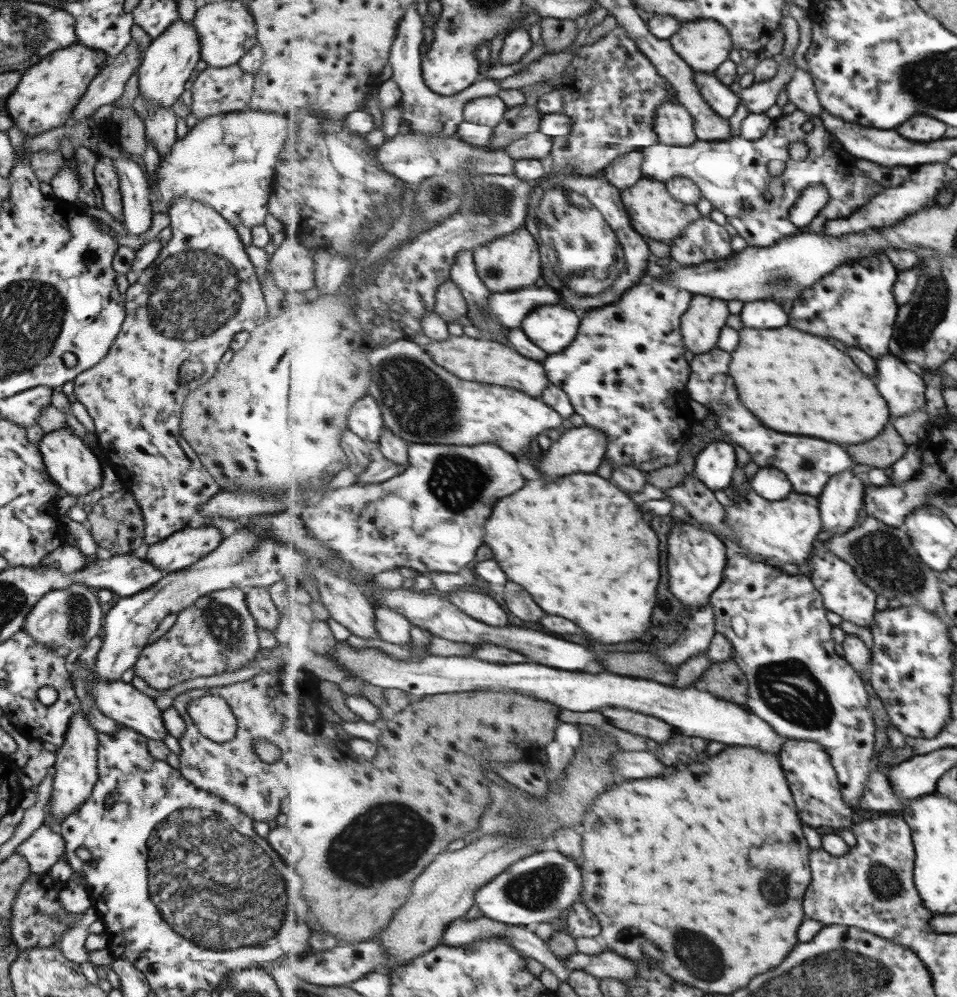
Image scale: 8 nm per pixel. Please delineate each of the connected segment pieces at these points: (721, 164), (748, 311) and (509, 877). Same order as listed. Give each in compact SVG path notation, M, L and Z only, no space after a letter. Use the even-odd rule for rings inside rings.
M798 109L789 115L781 115L779 118L775 119L773 125L771 126L771 129L768 131L768 134L756 141L747 141L743 139L741 136L739 136L739 137L731 137L730 139L727 140L705 141L697 139L695 143L689 146L671 146L660 142L659 144L656 144L653 147L645 147L642 151L643 151L642 171L644 174L643 177L651 177L663 181L664 183L669 182L669 180L674 179L676 176L686 176L687 178L690 178L691 180L693 180L693 182L696 182L700 186L702 195L712 203L713 208L718 209L723 214L725 214L728 223L731 224L731 226L733 226L733 228L735 228L735 230L737 231L737 234L739 234L741 238L745 239L749 243L749 246L752 247L761 247L761 248L771 247L774 244L777 244L783 238L791 237L794 235L800 235L801 233L813 233L821 235L823 232L827 230L827 224L830 223L830 220L837 220L841 219L842 217L851 216L859 207L866 205L875 196L877 196L877 194L875 194L875 192L877 192L877 189L871 189L871 186L873 185L879 186L880 188L879 192L883 190L883 187L879 185L878 182L865 176L865 172L863 171L857 172L857 166L855 166L855 162L857 162L858 158L847 152L846 148L843 146L843 144L841 144L841 141L833 133L828 132L827 128L823 126L821 117L813 116L810 113ZM800 140L802 140L809 147L809 156L807 156L807 158L805 158L805 160L803 160L802 163L789 160L789 158L783 158L785 154L781 154L781 150L785 152L789 144L793 144L794 142L799 142ZM771 160L783 160L783 162L787 163L787 169L785 169L786 171L783 173L783 176L770 175L769 164ZM817 185L823 185L829 189L829 194L831 195L830 201L828 202L828 205L825 206L825 208L823 208L821 212L819 212L817 218L815 218L815 220L813 220L811 224L809 224L807 227L797 227L794 224L794 222L791 222L790 219L791 207L795 206L795 203L797 202L797 200L799 200L799 197L803 194L804 190L807 190L809 187ZM766 190L768 190L771 193L772 196L771 200L766 198Z
M756 300L745 303L742 316L747 328L781 328L789 324L789 314L774 300Z
M553 846L548 850L535 853L528 858L513 864L513 866L499 875L498 878L488 882L478 890L476 905L481 907L483 914L491 920L496 920L509 925L534 927L541 922L551 923L580 900L583 890L583 873L580 863L576 863L565 854L558 852Z

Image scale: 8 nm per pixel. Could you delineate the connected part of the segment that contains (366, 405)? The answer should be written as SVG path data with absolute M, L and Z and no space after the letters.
M369 394L359 399L351 409L349 425L363 440L379 443L379 430L386 427L386 421L378 400Z

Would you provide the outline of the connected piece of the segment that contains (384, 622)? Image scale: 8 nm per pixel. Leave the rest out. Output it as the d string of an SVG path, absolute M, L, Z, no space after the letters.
M376 608L376 625L379 639L395 645L411 643L411 630L414 624L404 616L391 610L391 608Z

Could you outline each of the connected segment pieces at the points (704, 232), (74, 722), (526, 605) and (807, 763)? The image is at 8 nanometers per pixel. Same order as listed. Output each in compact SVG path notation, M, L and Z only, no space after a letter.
M702 217L692 223L685 235L669 243L671 258L683 267L699 265L734 255L733 237L725 226Z
M79 708L77 713L71 717L63 742L54 751L56 759L53 766L50 801L46 813L55 824L58 824L56 818L64 819L69 816L91 794L98 777L96 773L96 746L96 730L87 723L84 713Z
M508 582L504 590L504 601L508 606L509 611L517 618L527 622L539 622L545 612L543 608L539 608L535 604L535 600L531 598L531 594L515 584L515 582Z
M787 738L785 747L779 752L779 757L798 805L798 815L805 825L829 826L837 829L854 826L854 810L844 799L831 755L822 744L819 744L819 741Z

